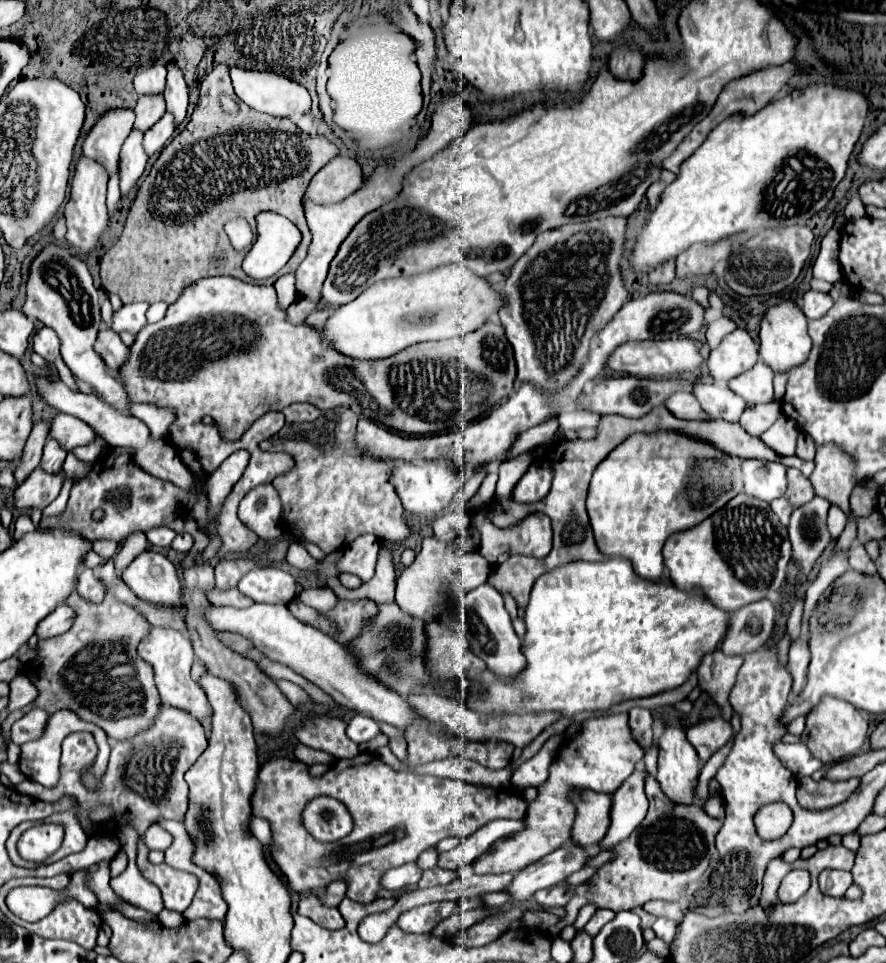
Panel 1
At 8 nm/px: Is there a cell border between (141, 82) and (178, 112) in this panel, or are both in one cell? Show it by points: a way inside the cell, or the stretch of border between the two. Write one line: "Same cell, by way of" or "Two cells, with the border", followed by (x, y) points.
Two cells, with the border (162, 95), (162, 93), (165, 91), (166, 86), (166, 65)

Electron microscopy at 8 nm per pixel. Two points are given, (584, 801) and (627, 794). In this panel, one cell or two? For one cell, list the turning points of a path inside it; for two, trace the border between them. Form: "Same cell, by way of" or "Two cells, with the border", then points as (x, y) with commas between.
Two cells, with the border (597, 848), (599, 842), (601, 842), (601, 840), (605, 838), (607, 830), (609, 829), (609, 814), (611, 813), (612, 794)

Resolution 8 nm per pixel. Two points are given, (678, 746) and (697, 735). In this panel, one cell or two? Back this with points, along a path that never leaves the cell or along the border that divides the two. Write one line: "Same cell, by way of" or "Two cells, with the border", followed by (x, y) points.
Two cells, with the border (686, 728), (687, 740), (689, 741), (689, 744), (692, 744), (693, 748), (697, 751), (700, 763), (702, 765)

